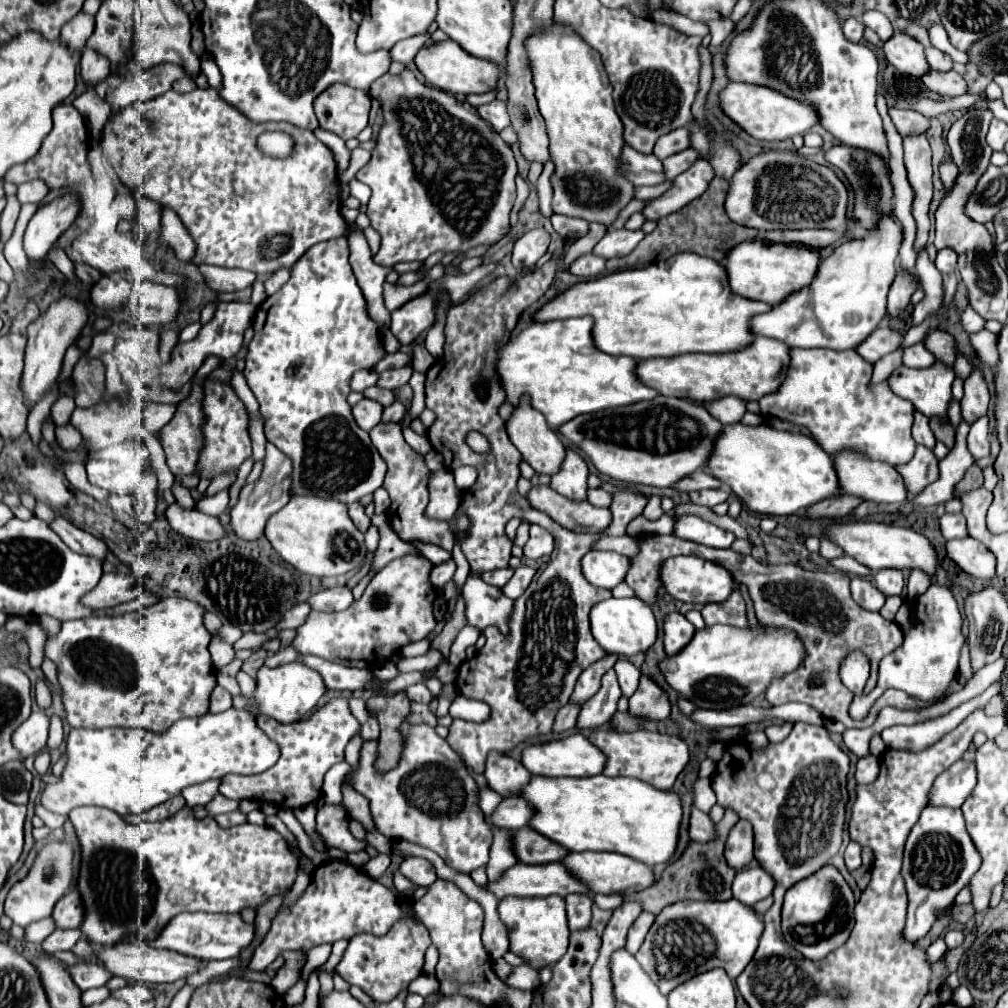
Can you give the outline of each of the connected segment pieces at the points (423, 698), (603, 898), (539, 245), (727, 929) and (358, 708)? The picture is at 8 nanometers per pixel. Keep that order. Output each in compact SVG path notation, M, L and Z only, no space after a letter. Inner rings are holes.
M414 684L414 686L410 686L410 688L406 688L406 692L408 692L408 698L412 700L412 702L422 702L422 704L430 704L432 700L434 700L434 696L432 696L432 692L426 688L426 684Z
M594 894L592 900L604 910L616 910L622 904L622 894Z
M536 228L526 232L522 238L514 242L512 250L512 264L516 270L524 266L534 266L548 250L550 244L550 234L544 228Z
M734 898L728 902L682 900L666 906L656 916L656 922L652 924L644 944L634 954L634 958L650 974L660 992L668 996L670 990L674 990L676 986L712 968L724 968L734 980L752 960L762 930L764 924L760 916L756 916L752 908L744 906ZM656 946L658 952L654 952Z
M350 698L350 710L352 710L352 714L356 716L358 722L364 722L366 716L368 716L368 712L366 712L366 704L364 704L362 698Z

